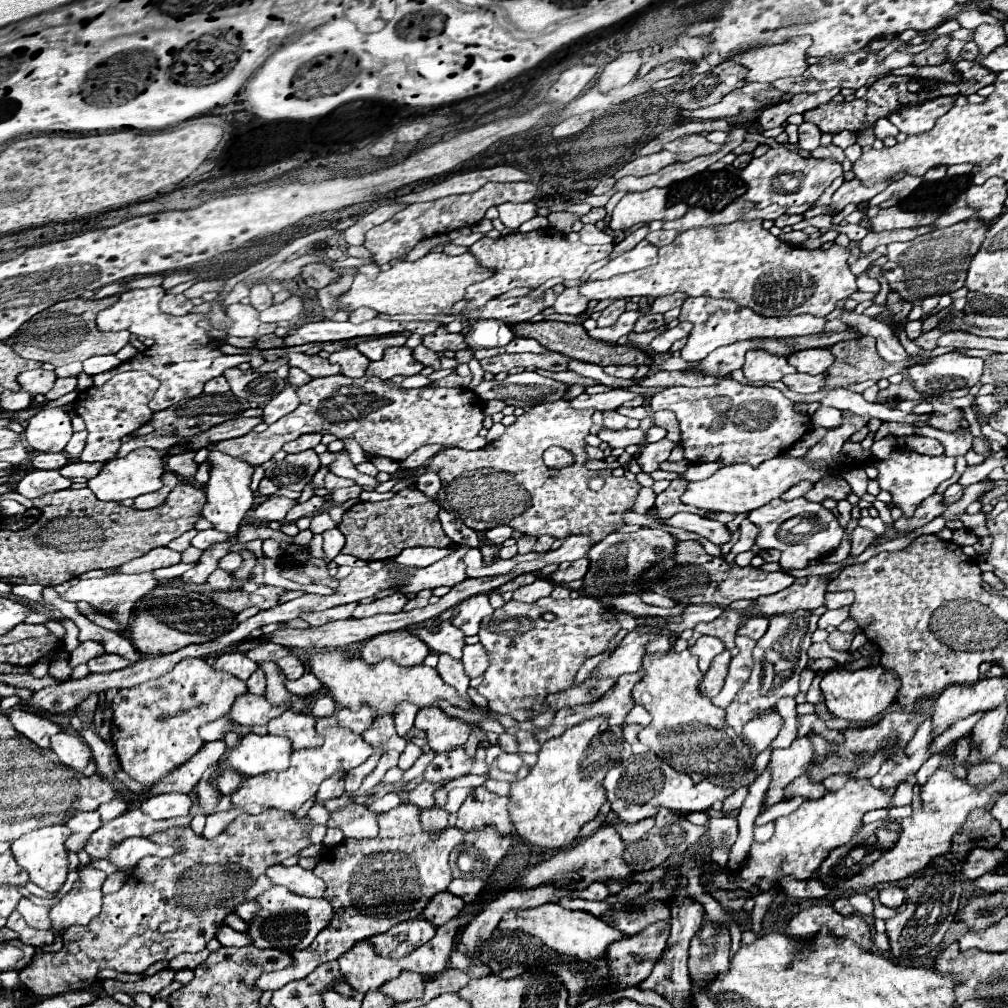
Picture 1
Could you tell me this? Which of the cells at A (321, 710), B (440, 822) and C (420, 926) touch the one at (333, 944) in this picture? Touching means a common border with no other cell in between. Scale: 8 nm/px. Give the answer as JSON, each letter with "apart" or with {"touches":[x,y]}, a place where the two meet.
{"A":"apart","B":{"touches":[424,829]},"C":{"touches":[394,924]}}

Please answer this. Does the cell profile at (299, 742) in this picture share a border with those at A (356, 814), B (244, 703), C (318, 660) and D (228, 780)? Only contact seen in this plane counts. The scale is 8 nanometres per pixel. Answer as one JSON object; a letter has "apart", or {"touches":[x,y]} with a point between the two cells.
{"A":"apart","B":{"touches":[275,717]},"C":"apart","D":"apart"}

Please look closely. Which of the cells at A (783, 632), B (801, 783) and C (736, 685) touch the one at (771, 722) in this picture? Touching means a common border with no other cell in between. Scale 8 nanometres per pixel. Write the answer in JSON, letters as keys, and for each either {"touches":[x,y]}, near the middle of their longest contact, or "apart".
{"A":{"touches":[746,723]},"B":"apart","C":"apart"}

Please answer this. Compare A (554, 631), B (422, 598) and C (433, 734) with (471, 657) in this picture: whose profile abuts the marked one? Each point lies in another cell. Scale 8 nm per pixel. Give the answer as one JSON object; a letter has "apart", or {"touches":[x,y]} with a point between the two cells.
{"A":{"touches":[486,656]},"B":"apart","C":"apart"}

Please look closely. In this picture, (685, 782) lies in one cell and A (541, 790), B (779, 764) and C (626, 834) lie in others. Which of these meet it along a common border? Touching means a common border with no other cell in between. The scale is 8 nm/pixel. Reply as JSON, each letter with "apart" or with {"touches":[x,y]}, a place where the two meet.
{"A":{"touches":[606,774]},"B":"apart","C":{"touches":[633,823]}}

